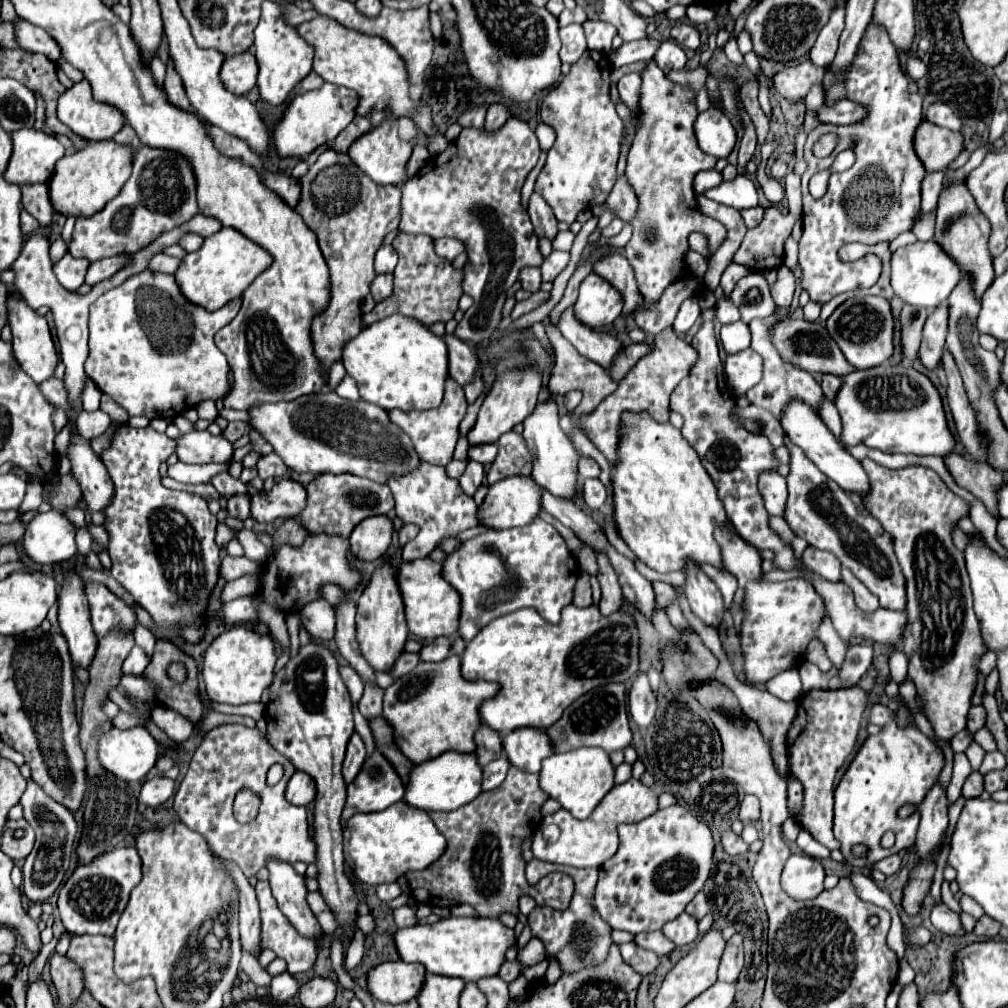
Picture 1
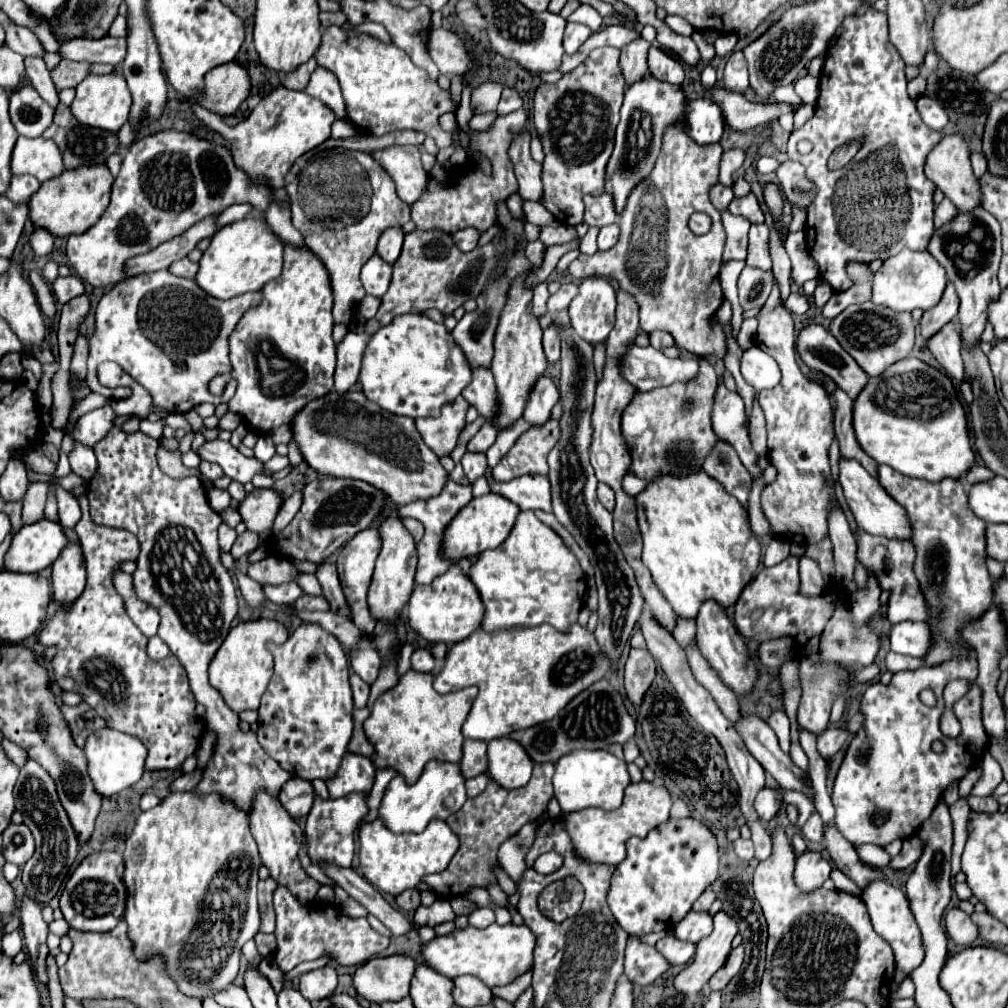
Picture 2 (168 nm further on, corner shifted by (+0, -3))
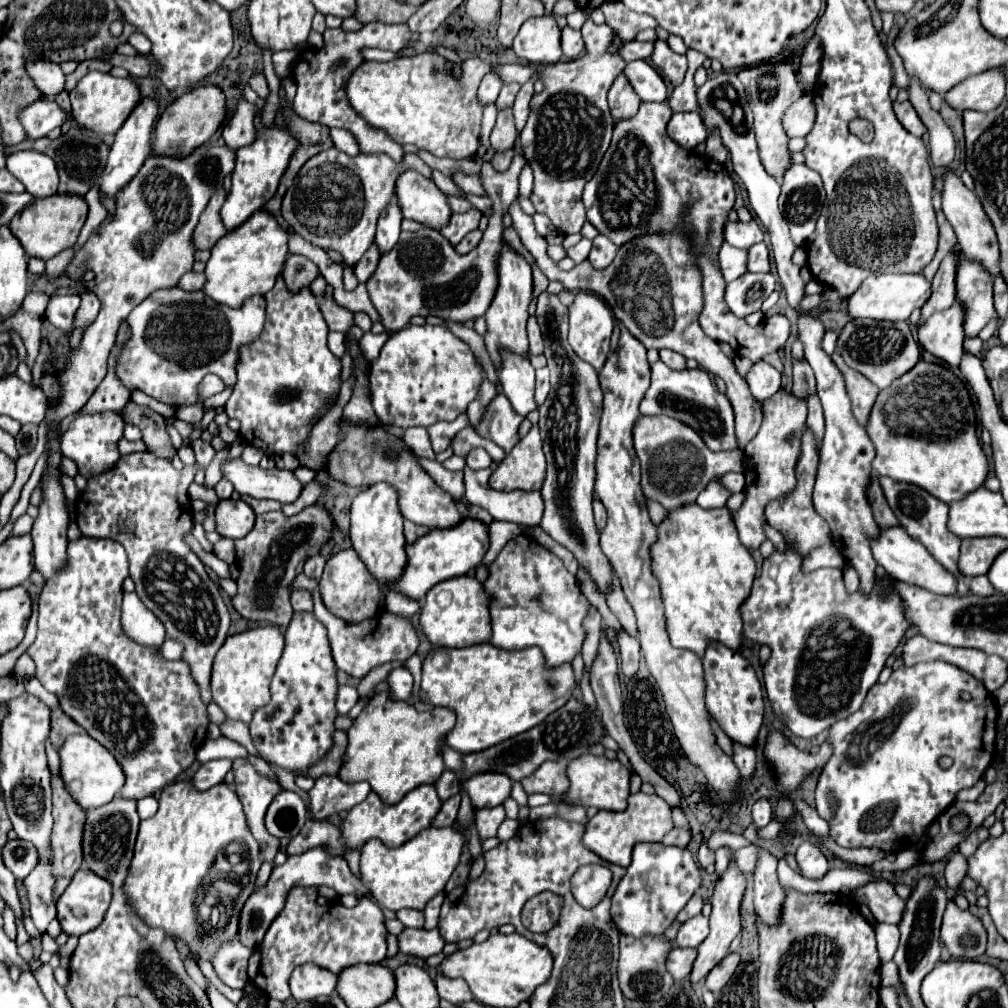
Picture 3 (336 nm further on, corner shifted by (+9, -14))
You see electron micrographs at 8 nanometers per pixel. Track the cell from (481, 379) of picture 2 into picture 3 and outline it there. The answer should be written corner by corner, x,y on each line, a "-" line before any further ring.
498,394
492,398
492,402
486,406
482,420
478,426
472,426
482,438
490,438
496,442
504,452
510,452
514,444
518,442
516,430
524,418
516,416
512,410
508,398
504,394

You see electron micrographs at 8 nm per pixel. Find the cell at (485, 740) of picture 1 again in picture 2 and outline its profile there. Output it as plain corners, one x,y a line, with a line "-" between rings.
467,739
463,743
463,757
459,765
461,765
461,775
465,779
485,773
487,771
487,743

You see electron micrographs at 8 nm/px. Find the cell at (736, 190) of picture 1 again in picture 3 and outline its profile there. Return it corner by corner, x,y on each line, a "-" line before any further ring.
728,220
724,224
724,240
736,248
742,248
742,250
748,250
752,244
758,244
762,242
764,234
758,226
756,220
750,220
750,222
742,222
742,220

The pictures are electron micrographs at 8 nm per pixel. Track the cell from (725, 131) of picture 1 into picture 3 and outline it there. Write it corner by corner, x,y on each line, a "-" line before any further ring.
694,112
674,114
668,122
668,136
686,150
694,150
708,138
706,124

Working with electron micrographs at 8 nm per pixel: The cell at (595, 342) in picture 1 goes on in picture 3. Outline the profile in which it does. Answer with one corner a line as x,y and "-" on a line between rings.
662,362
650,364
650,386
640,402
640,414
646,416
672,416
690,428
694,428
700,438
706,442
710,450
736,450
738,440
734,434
734,412
726,398
726,394
720,394
710,378
710,374
702,368
684,368
684,370
672,370

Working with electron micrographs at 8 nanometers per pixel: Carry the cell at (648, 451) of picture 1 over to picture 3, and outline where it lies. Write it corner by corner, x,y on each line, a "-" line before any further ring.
692,502
670,510
656,530
658,538
650,546
650,560
652,574
660,582
670,642
700,656
708,640
718,640
738,650
742,642
742,618
738,608
750,594
756,562
738,540
732,512
726,506
704,510

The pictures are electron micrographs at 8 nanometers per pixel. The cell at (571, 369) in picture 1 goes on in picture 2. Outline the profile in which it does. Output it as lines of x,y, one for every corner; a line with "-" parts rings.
547,421
545,425
533,425
523,433
511,451
493,467
493,477
497,481
511,481
527,473
547,475
547,455
559,441
557,421

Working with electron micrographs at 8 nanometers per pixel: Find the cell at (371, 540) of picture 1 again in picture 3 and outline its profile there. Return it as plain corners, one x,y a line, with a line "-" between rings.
354,548
340,550
326,562
324,576
320,580
320,594
322,594
326,608
348,624
358,624
358,622
374,618
382,610
384,598
386,598
386,594
380,592
376,580
372,580
372,576
368,576
364,562
356,556

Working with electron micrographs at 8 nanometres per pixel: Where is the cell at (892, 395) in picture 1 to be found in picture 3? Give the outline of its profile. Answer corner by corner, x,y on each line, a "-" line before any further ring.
918,362
892,386
878,392
866,432
876,448
872,468
878,476
924,488
946,504
982,486
990,466
976,436
974,404
966,384
938,364

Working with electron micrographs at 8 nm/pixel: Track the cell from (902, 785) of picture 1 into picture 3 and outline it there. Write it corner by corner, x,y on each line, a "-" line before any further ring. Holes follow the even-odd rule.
932,662
932,664
918,664
918,668
898,668
896,672
892,672
890,680
886,684
876,684
870,688
864,704
860,706
860,710
856,710
852,716
836,722
834,726
830,726
828,732
828,740
834,746
834,754
832,758
824,764
822,774
818,778
818,786
816,786
816,810
818,814
830,824
830,836
836,840
836,844
844,846
844,848
880,848
882,852
900,852
904,848
912,846
912,838
914,844
918,842
918,838
922,836
922,832
954,802
954,796
958,790
962,788
970,788
974,786
984,770
992,764
992,760
996,758
996,720
998,720
998,708
994,704
992,694
988,694
988,690
984,688
984,684
980,684
980,680
976,680
974,676
968,676
968,672
946,664
946,662
-
962,690
972,690
972,700
970,702
962,702
960,700
960,692
-
940,756
950,756
954,760
954,764
944,770
938,766
938,758

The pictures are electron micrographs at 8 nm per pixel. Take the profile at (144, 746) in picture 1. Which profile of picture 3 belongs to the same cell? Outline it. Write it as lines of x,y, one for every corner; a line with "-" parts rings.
88,734
68,736
68,740
60,748
60,774
62,774
66,790
84,810
92,810
102,804
108,804
126,782
124,770
116,762
116,758
108,752
108,748
104,748
100,742
96,742

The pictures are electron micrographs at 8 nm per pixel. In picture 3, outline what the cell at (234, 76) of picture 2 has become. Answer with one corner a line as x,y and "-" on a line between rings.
206,84
200,88
188,90
162,112
162,118
154,128
152,154
164,152
172,156
186,156
188,152
192,152
192,148
198,148
204,142
208,142
214,136
214,132
222,126
224,118
226,118
226,98
218,86

